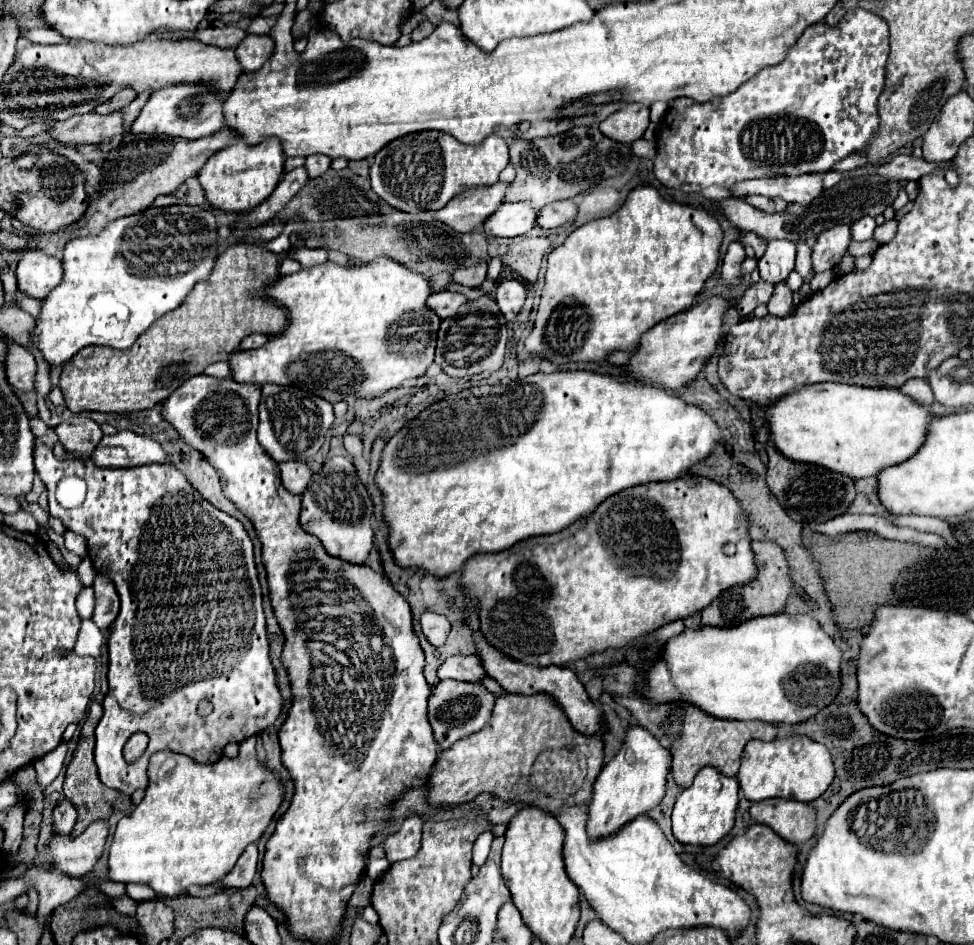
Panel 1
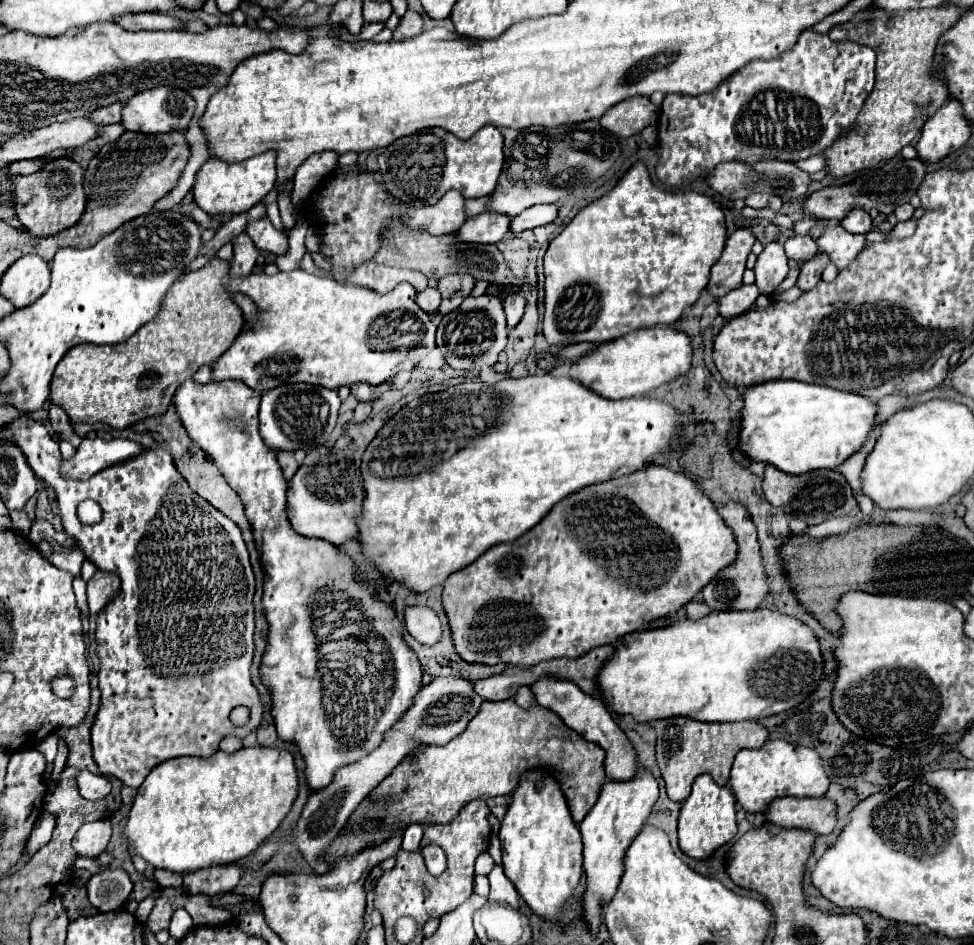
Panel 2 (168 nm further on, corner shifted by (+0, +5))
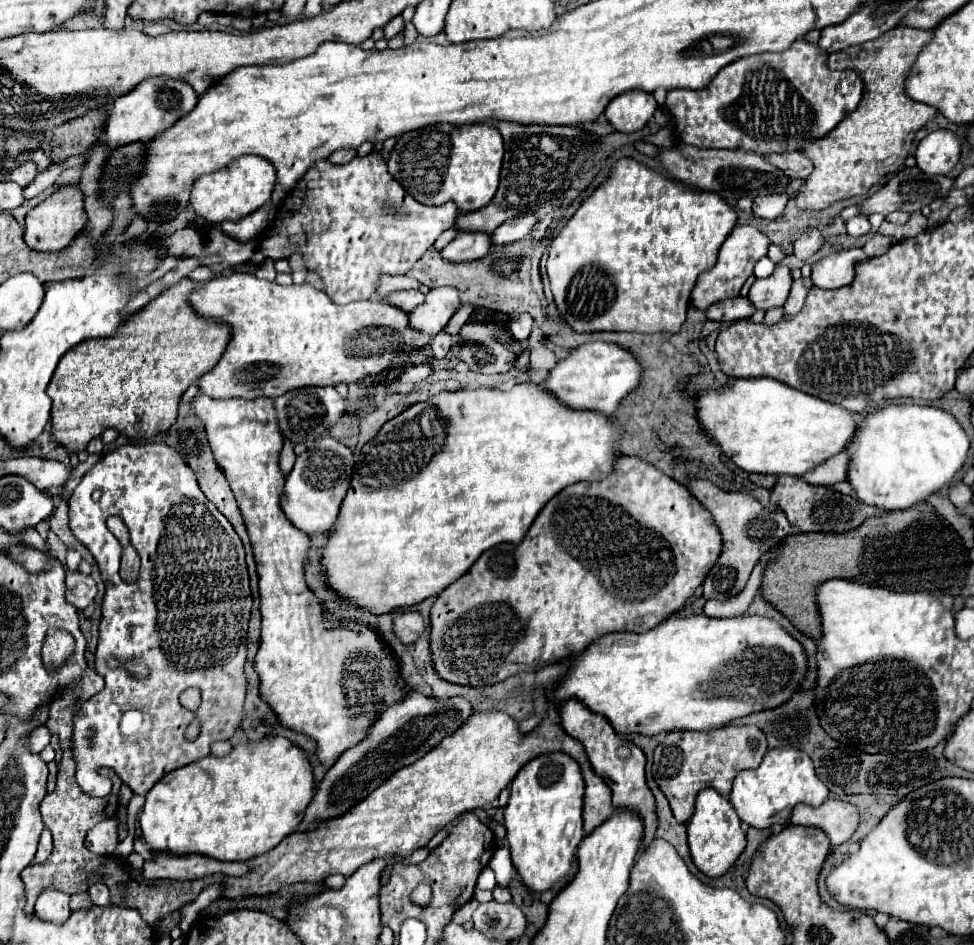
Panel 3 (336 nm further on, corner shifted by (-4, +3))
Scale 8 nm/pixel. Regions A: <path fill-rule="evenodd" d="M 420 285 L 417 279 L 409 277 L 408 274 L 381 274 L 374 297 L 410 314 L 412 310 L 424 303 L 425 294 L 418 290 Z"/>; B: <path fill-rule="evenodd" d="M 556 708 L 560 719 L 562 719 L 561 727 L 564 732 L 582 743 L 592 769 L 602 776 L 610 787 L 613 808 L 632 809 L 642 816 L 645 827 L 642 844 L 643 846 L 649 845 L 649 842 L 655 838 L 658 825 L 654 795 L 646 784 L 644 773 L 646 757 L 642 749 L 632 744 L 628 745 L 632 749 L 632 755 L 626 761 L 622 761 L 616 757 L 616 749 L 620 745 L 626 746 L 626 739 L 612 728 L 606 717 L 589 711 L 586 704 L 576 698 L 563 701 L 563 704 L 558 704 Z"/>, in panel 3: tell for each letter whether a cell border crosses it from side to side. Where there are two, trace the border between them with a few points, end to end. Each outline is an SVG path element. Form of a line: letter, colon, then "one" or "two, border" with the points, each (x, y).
A: two, border (417, 290), (409, 289), (391, 292), (383, 300)
B: one

